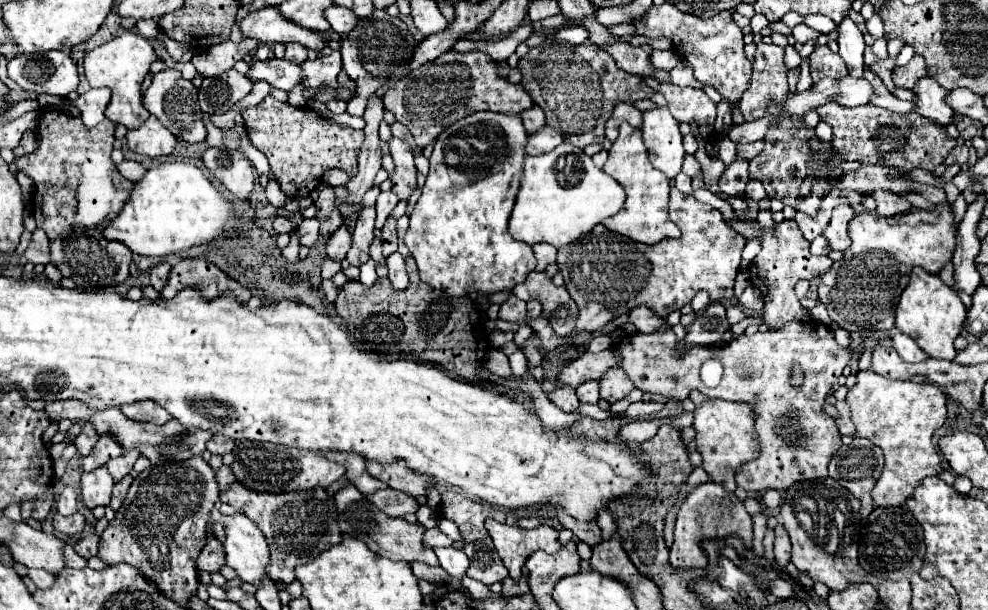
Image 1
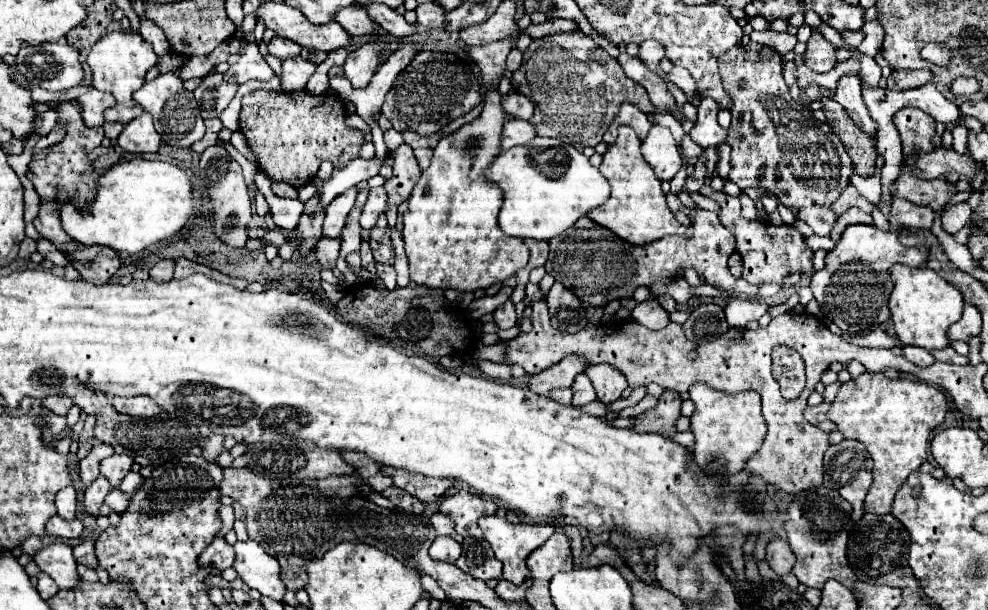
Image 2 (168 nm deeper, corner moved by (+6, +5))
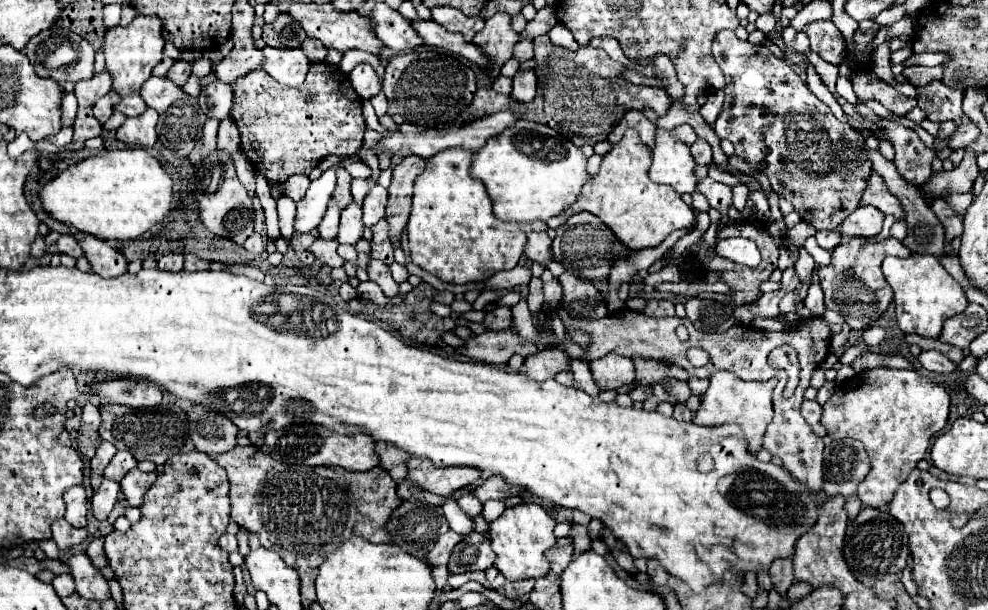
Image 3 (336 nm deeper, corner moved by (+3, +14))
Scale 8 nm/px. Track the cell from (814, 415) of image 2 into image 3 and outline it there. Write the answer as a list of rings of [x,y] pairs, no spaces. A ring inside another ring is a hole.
[[[803,401],[801,413],[803,413],[803,417],[807,419],[807,423],[811,425],[816,435],[819,435],[819,437],[826,436],[826,429],[821,424],[821,413],[823,413],[823,409],[821,409],[821,405],[817,401]]]

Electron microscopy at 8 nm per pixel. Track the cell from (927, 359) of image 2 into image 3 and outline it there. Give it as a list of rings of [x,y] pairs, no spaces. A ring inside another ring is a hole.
[[[921,351],[919,363],[933,373],[951,373],[953,369],[957,369],[957,365],[947,359],[941,351]]]

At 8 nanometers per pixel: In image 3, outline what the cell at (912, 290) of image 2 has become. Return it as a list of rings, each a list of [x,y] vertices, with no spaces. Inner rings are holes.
[[[911,255],[909,259],[887,257],[883,261],[883,275],[895,291],[895,313],[903,333],[915,333],[923,337],[939,337],[945,319],[961,313],[967,307],[963,287],[943,269],[937,257]]]

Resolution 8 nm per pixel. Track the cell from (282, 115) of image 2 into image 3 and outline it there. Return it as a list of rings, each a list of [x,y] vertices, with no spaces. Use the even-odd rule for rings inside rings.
[[[313,63],[307,79],[301,87],[285,87],[275,81],[263,69],[255,69],[245,77],[233,83],[235,105],[231,109],[231,117],[241,133],[241,149],[253,167],[267,177],[267,181],[285,181],[287,177],[301,173],[309,175],[313,167],[327,155],[347,157],[363,145],[363,133],[367,129],[361,115],[361,97],[351,89],[347,75],[339,67],[331,67],[327,63]]]

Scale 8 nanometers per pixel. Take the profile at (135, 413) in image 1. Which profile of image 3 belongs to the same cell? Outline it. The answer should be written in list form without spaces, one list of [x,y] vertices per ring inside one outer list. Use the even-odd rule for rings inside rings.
[[[105,381],[97,387],[93,385],[93,391],[101,403],[119,403],[127,407],[157,407],[161,403],[161,389],[149,381]]]

